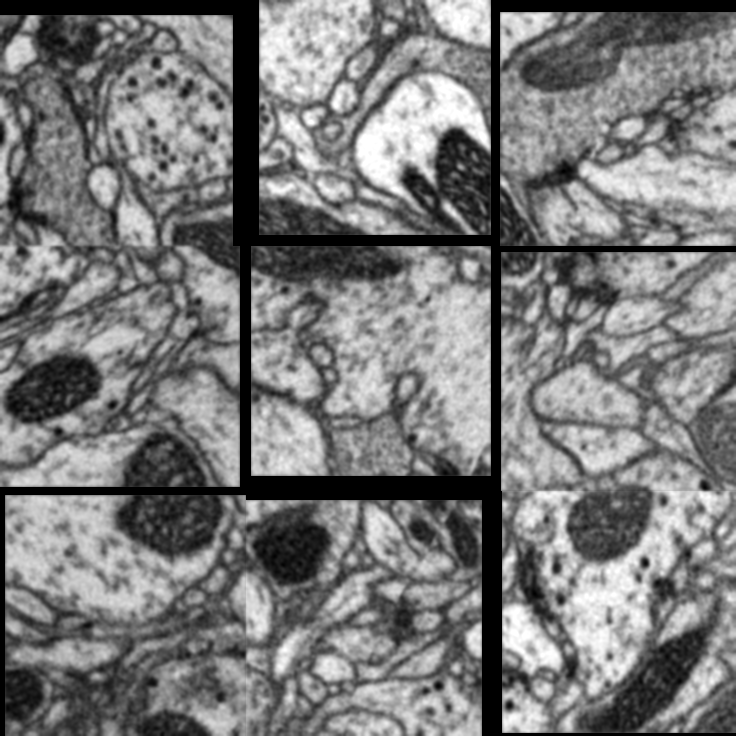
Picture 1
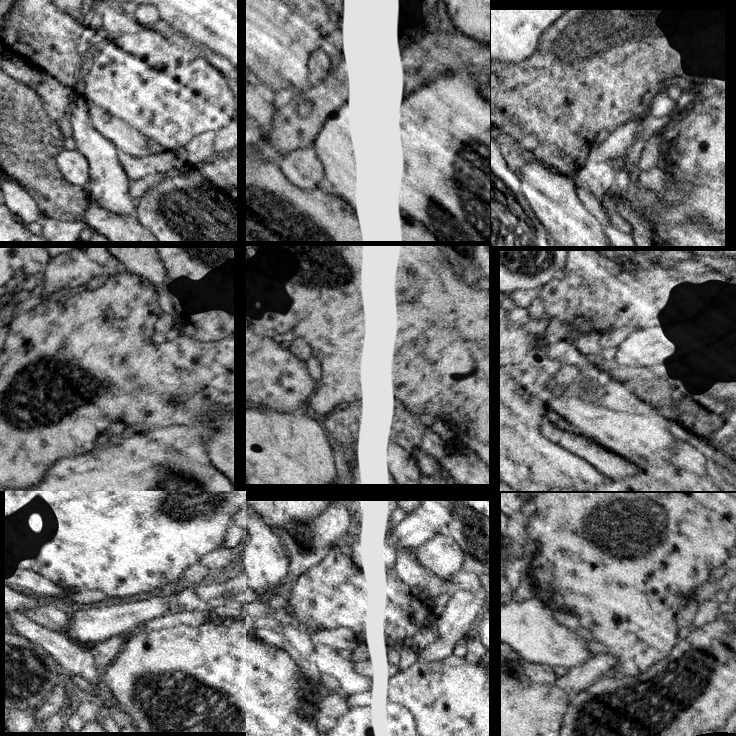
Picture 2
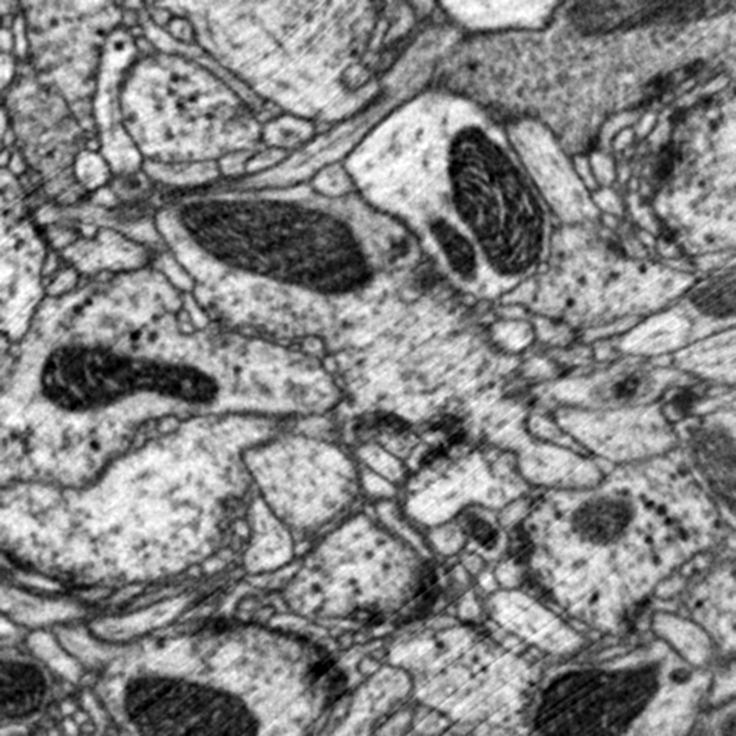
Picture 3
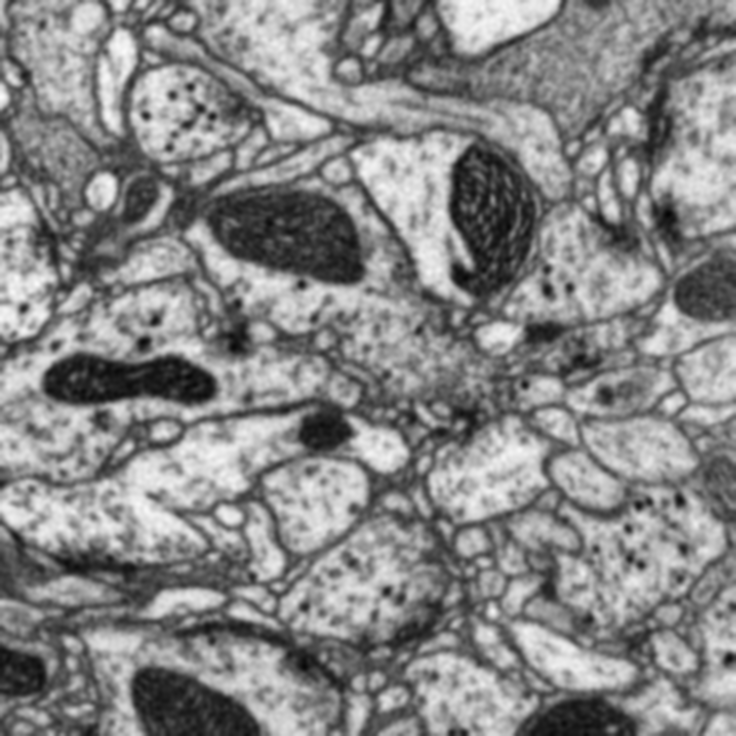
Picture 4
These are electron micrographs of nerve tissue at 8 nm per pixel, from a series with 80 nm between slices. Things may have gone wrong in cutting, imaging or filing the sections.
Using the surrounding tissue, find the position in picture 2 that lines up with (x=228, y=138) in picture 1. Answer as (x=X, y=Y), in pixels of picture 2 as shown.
(x=211, y=94)

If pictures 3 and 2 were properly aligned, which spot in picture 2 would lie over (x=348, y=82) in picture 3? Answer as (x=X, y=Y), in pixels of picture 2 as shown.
(x=309, y=64)

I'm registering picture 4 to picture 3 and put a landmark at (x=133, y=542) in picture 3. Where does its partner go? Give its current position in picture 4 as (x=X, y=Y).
(x=126, y=533)

